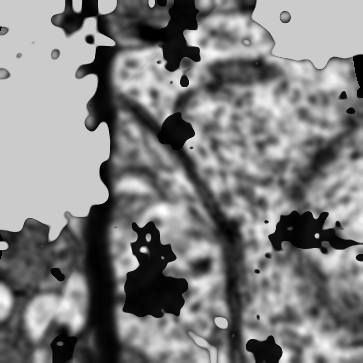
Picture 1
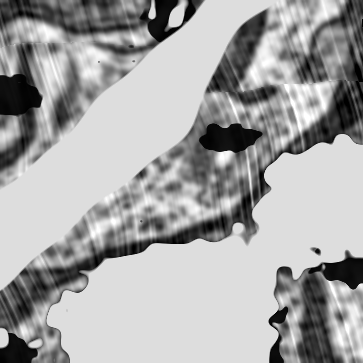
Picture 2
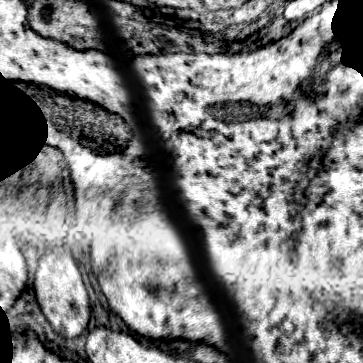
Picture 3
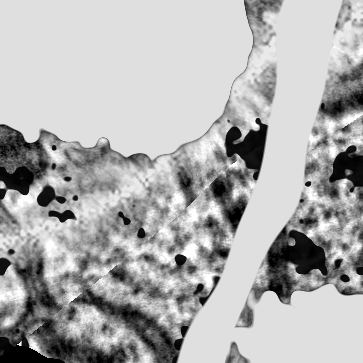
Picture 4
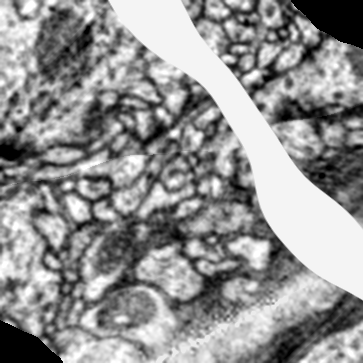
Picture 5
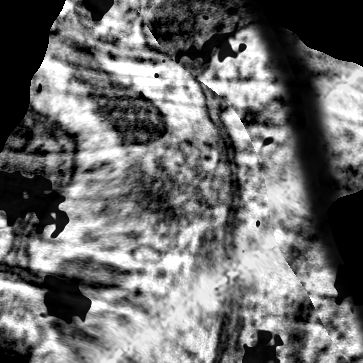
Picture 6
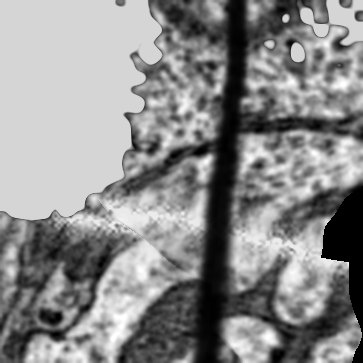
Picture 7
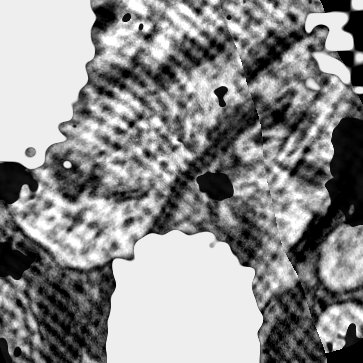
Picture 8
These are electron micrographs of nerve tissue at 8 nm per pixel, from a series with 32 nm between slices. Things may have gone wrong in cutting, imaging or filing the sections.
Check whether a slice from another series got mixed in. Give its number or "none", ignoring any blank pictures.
5

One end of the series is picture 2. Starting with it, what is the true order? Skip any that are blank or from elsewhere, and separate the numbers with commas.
2, 4, 3, 7, 1, 8, 6

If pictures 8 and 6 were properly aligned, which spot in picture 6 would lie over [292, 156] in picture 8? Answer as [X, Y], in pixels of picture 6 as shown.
[134, 285]

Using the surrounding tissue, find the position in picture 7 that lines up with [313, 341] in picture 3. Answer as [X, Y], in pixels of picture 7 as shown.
[291, 35]

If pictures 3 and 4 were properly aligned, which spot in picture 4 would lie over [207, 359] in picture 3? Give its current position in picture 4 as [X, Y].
[153, 342]

